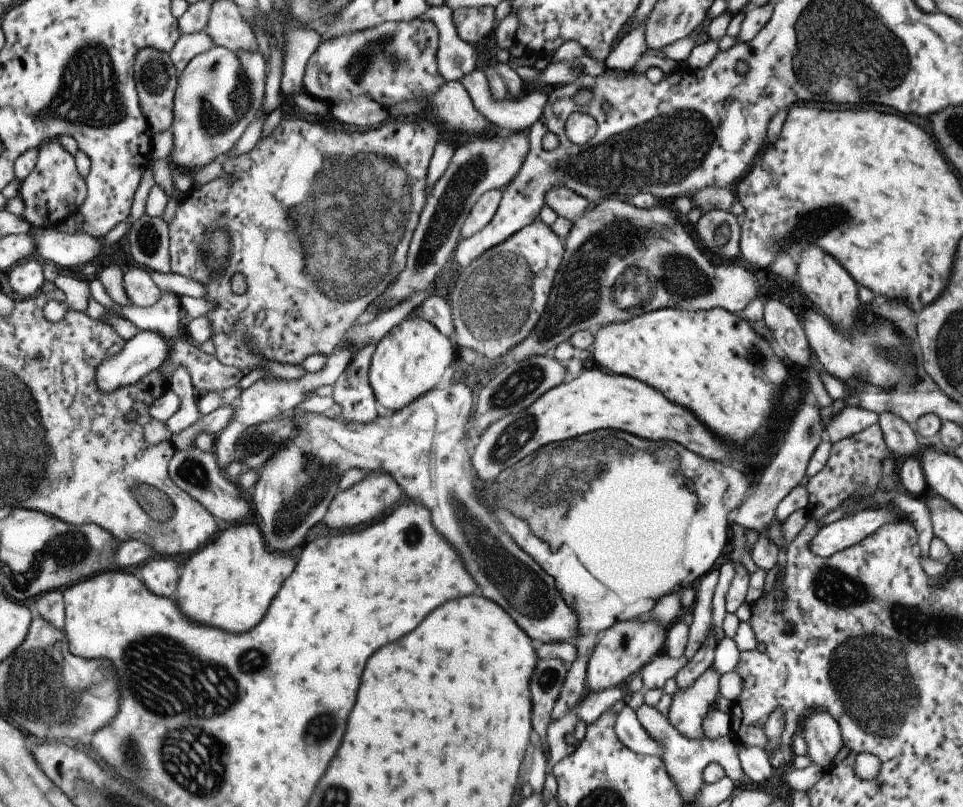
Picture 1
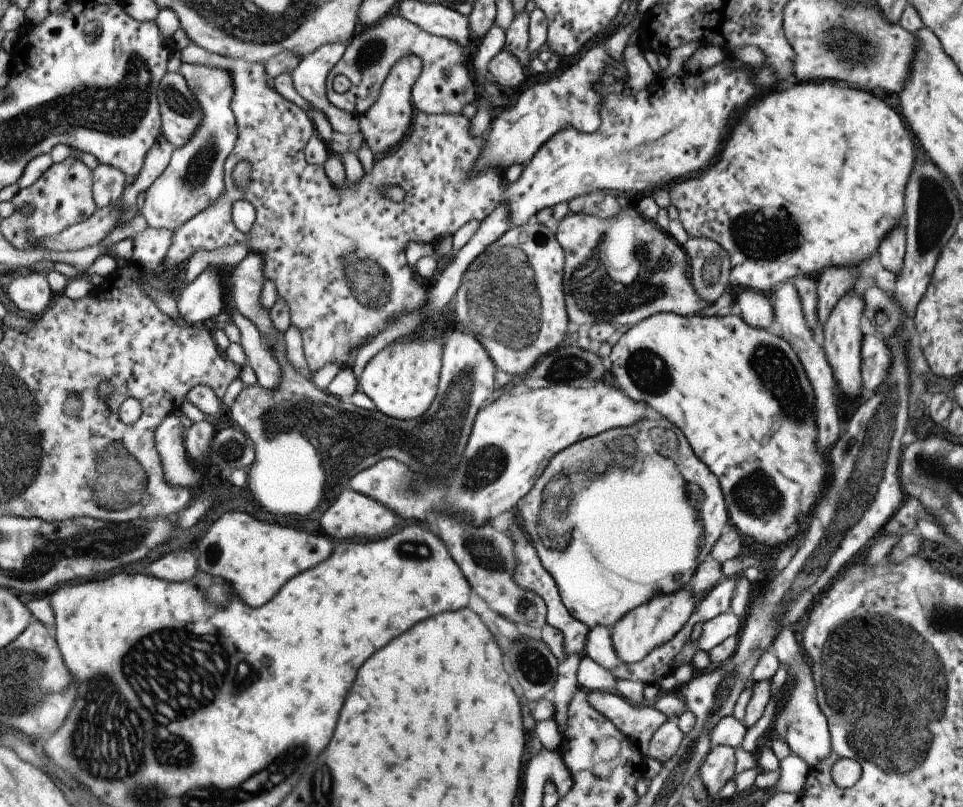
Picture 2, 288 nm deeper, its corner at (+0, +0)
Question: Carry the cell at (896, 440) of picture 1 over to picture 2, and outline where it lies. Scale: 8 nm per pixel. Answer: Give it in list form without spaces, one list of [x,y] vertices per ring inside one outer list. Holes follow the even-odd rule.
[[[865,334],[861,340],[861,380],[863,390],[873,392],[885,378],[891,366],[891,352],[885,342],[873,334]]]

